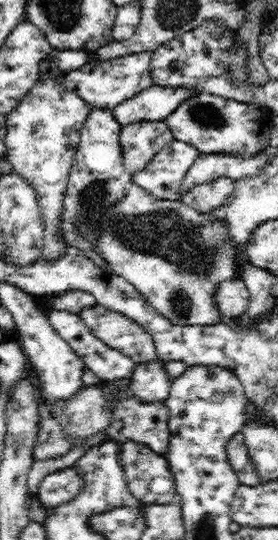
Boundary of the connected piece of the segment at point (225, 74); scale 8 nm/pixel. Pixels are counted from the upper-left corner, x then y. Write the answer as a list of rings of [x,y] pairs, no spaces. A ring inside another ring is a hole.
[[[205,20],[197,29],[184,35],[177,35],[163,47],[152,52],[151,77],[154,85],[188,86],[188,89],[199,89],[199,93],[207,93],[228,98],[237,102],[256,106],[253,93],[257,87],[247,83],[246,47],[229,49],[230,41],[226,41],[217,30],[213,20]]]

